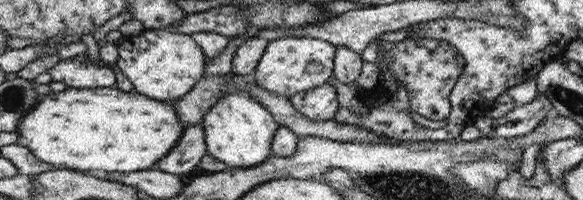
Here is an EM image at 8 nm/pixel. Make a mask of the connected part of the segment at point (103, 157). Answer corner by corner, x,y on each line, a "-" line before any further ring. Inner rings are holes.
114,87
106,89
68,89
64,93
54,93
56,97
46,95
44,101
34,107
34,111
26,113
20,131
20,144
30,147
42,161
54,163
58,167
80,169
83,172
97,173
119,171
132,173
150,170
172,147
184,133
184,125
178,121
174,105
148,99
148,95
128,93

